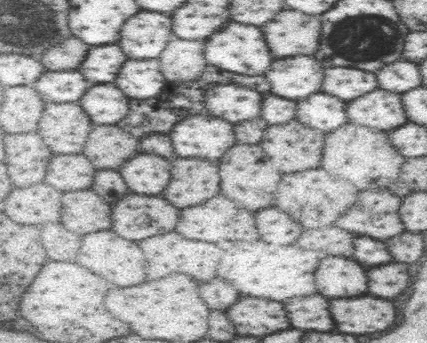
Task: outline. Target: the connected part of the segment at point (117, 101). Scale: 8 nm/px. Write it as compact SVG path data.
M113 83L107 85L91 85L91 89L81 97L81 105L85 113L99 125L115 125L119 120L125 119L129 113L128 98L122 89Z

